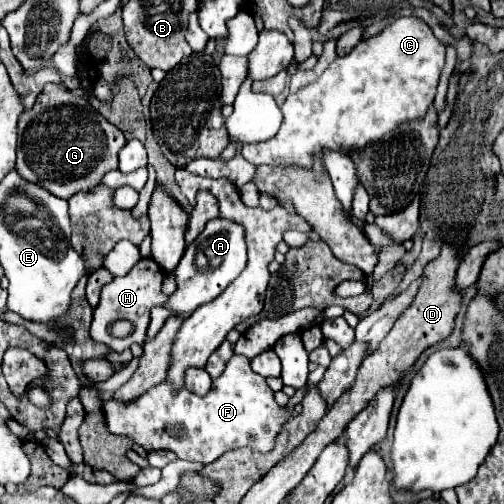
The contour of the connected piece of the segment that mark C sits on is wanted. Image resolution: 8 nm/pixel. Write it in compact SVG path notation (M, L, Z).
M402 16L396 18L390 26L386 26L376 36L358 42L350 54L338 56L320 76L318 80L302 86L298 92L288 94L284 104L280 106L284 114L284 122L278 134L264 142L246 144L242 148L242 156L254 166L298 166L310 170L314 160L324 160L322 150L350 154L354 150L364 150L368 144L378 144L390 132L394 132L400 124L420 120L426 116L426 110L434 102L436 88L440 82L440 74L446 60L446 46L434 36L432 28L420 20L418 16Z

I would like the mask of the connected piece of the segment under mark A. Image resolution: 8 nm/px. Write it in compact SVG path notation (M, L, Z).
M214 218L210 224L206 224L204 232L190 244L176 268L176 282L178 290L168 298L166 308L174 310L176 314L190 316L198 306L214 300L218 294L222 294L228 284L238 278L238 272L246 266L248 254L246 254L246 230L242 224L226 220L226 218Z

